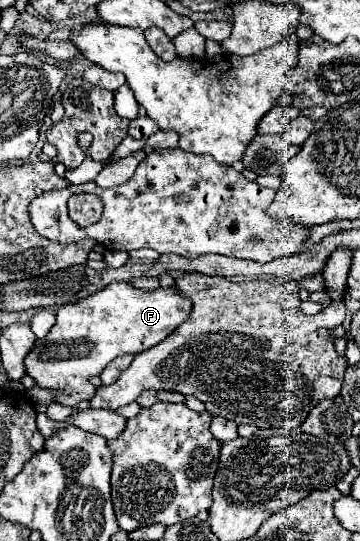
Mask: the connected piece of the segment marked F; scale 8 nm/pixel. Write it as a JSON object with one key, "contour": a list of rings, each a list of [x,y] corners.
{"contour":[[[115,281],[95,295],[57,309],[55,325],[45,339],[37,339],[33,351],[29,351],[25,373],[37,387],[55,391],[55,403],[77,407],[81,401],[90,401],[95,394],[95,388],[89,383],[91,375],[99,375],[119,355],[137,355],[161,343],[189,317],[189,311],[189,299],[179,295],[175,287],[141,291],[131,283]]]}

